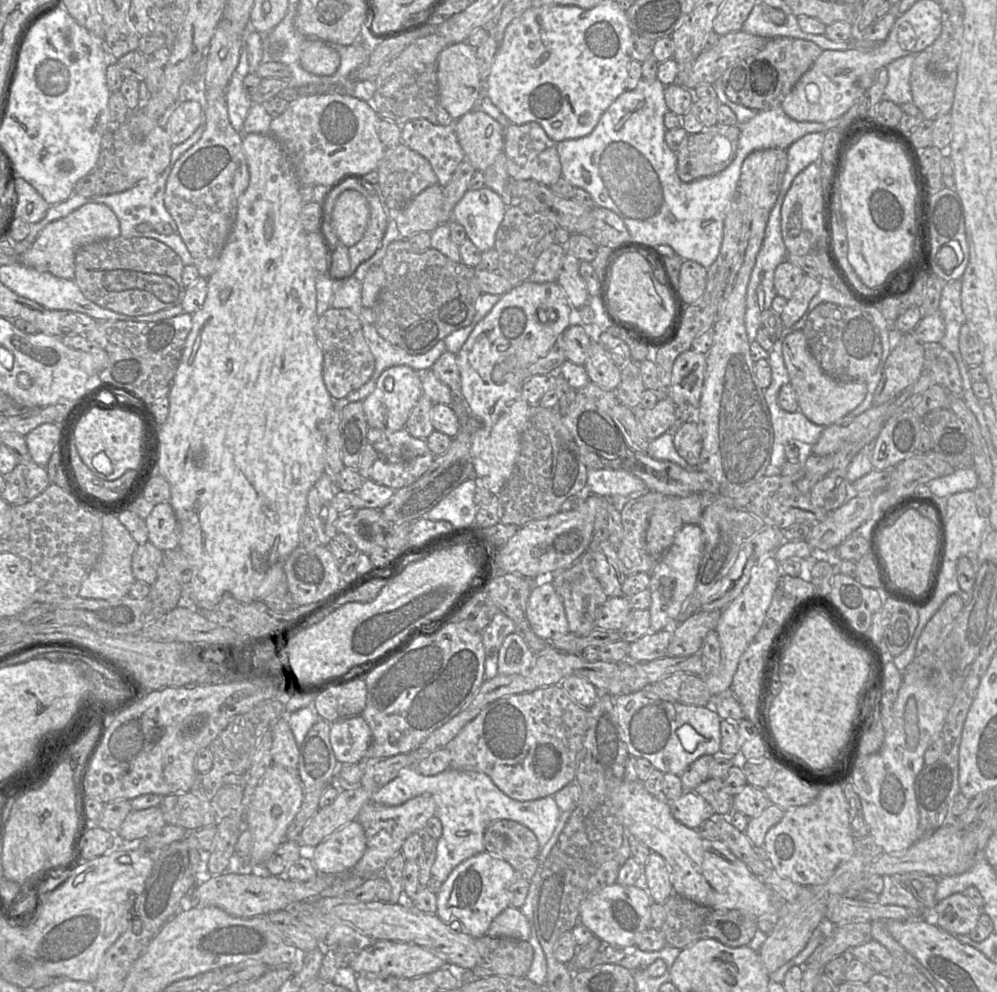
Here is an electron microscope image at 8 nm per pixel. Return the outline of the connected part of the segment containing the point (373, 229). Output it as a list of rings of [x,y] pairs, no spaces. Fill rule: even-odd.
[[[347,176],[338,184],[332,210],[337,198],[346,190],[360,192],[366,198],[370,209],[369,220],[362,238],[348,248],[350,272],[355,272],[357,267],[370,259],[379,248],[388,224],[388,208],[383,208],[373,185],[360,177]]]

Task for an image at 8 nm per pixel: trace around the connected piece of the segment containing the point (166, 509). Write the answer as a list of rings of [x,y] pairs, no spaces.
[[[170,502],[156,504],[145,519],[149,541],[161,551],[179,547],[180,529]]]

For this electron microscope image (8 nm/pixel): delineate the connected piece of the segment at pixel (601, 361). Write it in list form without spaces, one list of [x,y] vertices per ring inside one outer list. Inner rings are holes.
[[[592,339],[590,355],[584,365],[590,381],[605,390],[615,391],[621,381],[619,368],[600,345],[598,340]]]

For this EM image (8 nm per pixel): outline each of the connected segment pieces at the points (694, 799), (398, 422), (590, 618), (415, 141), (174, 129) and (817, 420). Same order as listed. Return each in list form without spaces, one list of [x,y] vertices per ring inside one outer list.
[[[684,791],[678,799],[667,801],[673,817],[690,829],[697,829],[703,821],[714,817],[715,812],[711,805],[694,791]]]
[[[406,365],[385,369],[378,378],[374,391],[362,401],[368,426],[390,431],[404,428],[411,411],[422,394],[419,372]]]
[[[601,508],[594,521],[594,531],[592,540],[587,551],[571,566],[560,570],[548,578],[553,584],[555,591],[562,598],[567,621],[569,624],[569,632],[579,637],[588,636],[596,629],[596,620],[598,619],[598,610],[608,599],[599,580],[594,574],[594,560],[592,553],[597,550],[597,546],[609,538],[607,509]]]
[[[413,119],[401,126],[401,142],[426,158],[438,179],[438,185],[445,187],[465,154],[458,142],[454,122],[441,126],[430,123],[427,119]]]
[[[197,101],[177,103],[161,123],[173,146],[186,141],[204,124],[203,108]]]
[[[803,330],[790,333],[783,341],[782,355],[790,384],[798,401],[798,409],[813,423],[827,427],[848,415],[861,404],[867,393],[863,382],[839,382],[829,377],[809,350]]]

